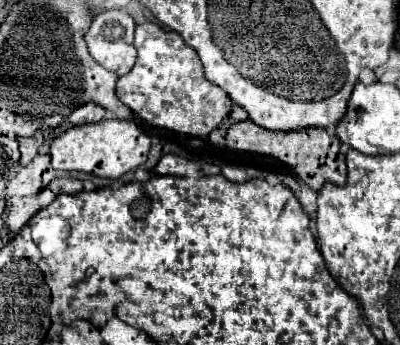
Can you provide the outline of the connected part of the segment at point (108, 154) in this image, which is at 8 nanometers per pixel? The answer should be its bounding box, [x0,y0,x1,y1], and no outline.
[50,118,150,178]

